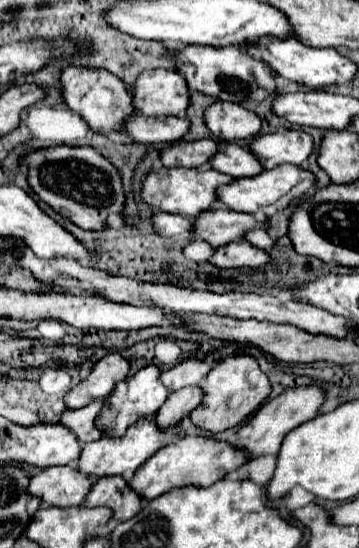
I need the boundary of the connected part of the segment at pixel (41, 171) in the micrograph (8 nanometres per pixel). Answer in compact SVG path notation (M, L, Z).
M53 146L29 152L21 166L27 168L31 190L49 204L61 218L71 220L83 230L101 230L109 214L119 214L123 208L121 176L115 166L91 146Z

